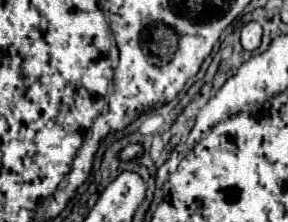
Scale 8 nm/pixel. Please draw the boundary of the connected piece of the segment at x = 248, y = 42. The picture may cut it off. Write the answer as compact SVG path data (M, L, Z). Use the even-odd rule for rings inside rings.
M248 22L244 24L242 32L240 32L240 44L244 50L254 52L260 46L262 40L262 26L258 22Z

